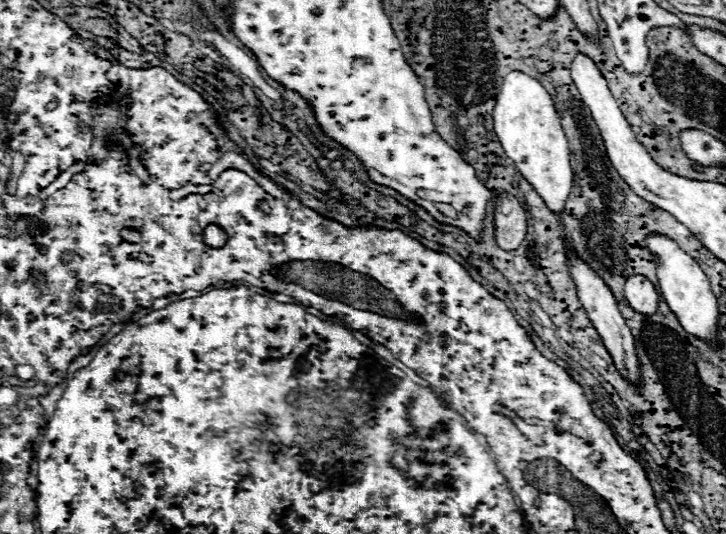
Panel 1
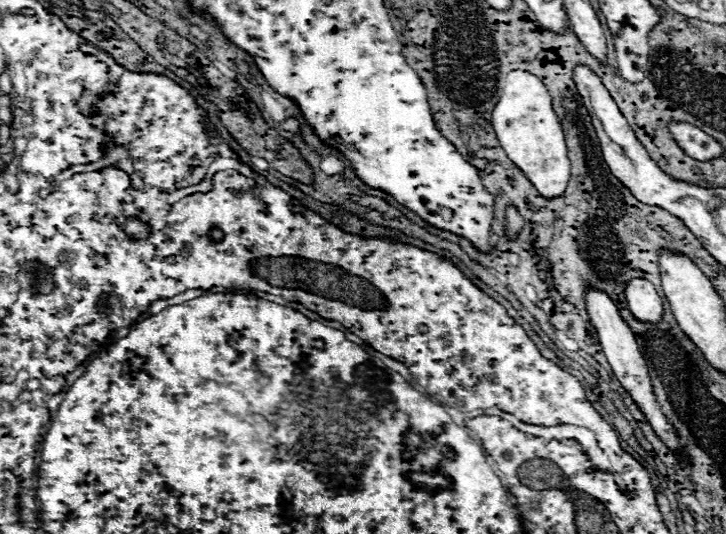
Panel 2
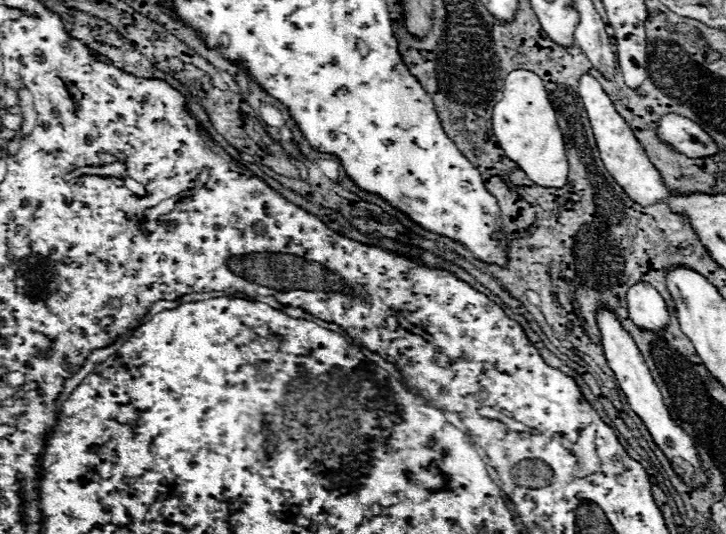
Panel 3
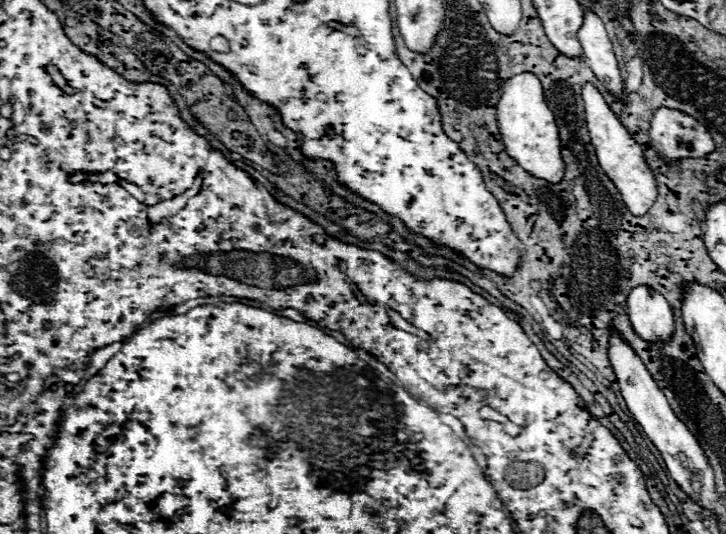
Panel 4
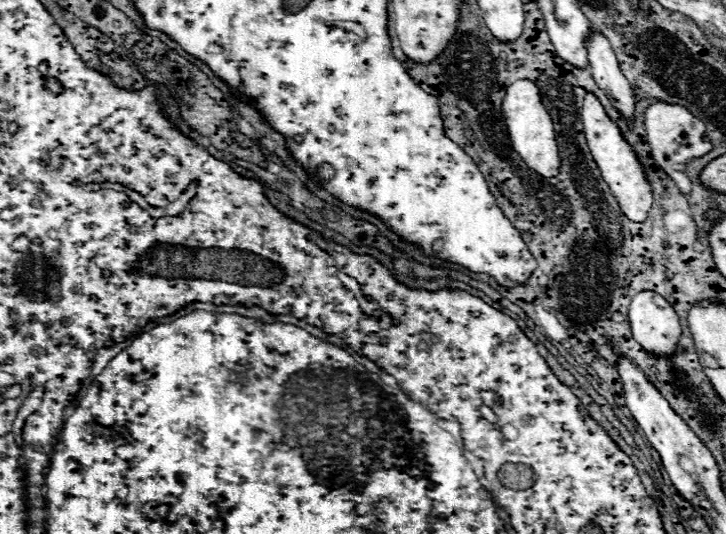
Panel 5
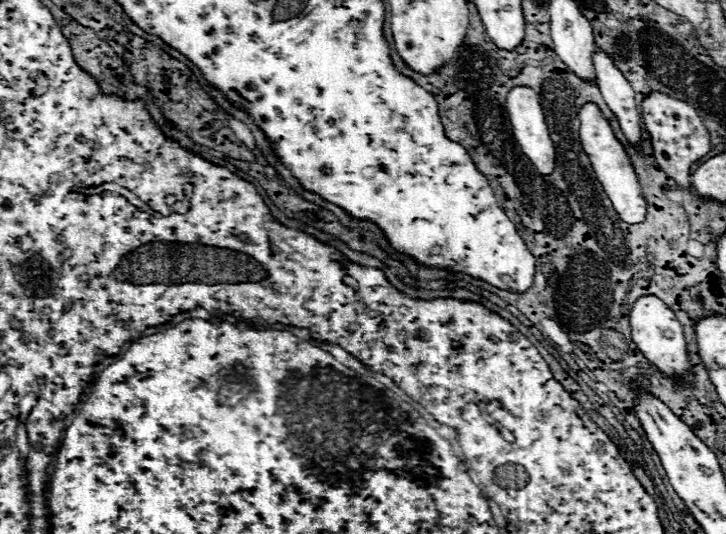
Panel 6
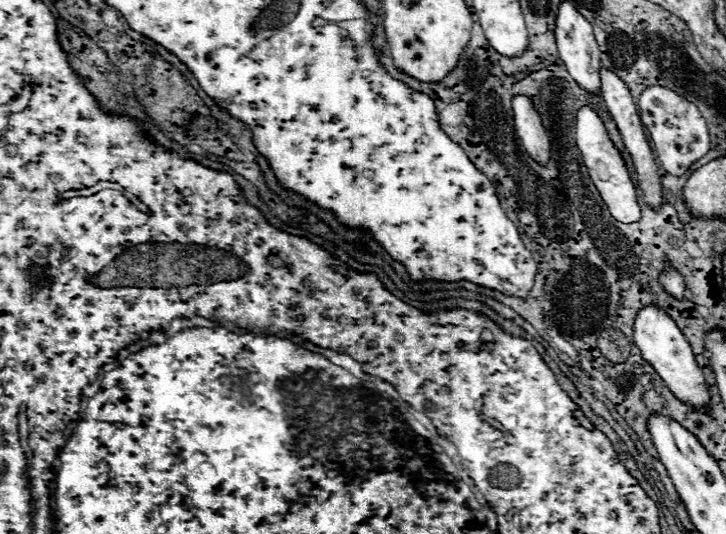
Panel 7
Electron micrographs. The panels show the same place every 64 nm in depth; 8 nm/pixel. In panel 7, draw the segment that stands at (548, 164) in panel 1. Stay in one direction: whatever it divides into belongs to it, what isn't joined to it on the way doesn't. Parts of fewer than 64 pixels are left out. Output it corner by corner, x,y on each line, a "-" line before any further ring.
514,96
512,110
514,110
516,134
520,136
524,148
534,160
546,164
550,156
550,140
544,132
538,112
532,108
532,102
526,96

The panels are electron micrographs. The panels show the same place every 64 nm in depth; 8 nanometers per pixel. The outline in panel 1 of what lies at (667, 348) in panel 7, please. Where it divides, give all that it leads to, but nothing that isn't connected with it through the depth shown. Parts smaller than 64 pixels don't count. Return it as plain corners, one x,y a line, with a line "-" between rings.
630,276
624,286
624,298
642,316
652,316
658,310
658,292
644,276

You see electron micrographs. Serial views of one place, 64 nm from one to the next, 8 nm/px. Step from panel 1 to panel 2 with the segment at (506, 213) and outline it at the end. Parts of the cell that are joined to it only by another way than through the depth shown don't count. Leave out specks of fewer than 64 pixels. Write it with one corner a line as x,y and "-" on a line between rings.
508,208
508,232
510,232
510,236
514,238
520,228
522,228
522,218
518,216
516,208

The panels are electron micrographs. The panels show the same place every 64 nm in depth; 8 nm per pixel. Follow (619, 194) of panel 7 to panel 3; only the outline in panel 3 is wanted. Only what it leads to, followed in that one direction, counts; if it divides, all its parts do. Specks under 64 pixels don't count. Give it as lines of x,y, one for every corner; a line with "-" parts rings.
588,74
582,76
580,78
580,86
578,86
578,94
580,94
582,102
584,102
586,112
588,112
588,120
590,120
594,138
596,138
596,146
600,150
600,158
602,158
606,170
610,172
610,176
614,176
614,180
618,180
618,184
622,186
626,196
630,196
630,200
634,200
640,206
650,206
650,204
656,204
658,200
668,198
668,192
666,192
666,188
662,184
662,178
660,178
658,170
648,160
644,148
634,138
630,126
616,112
612,100
602,90
598,80
594,80

